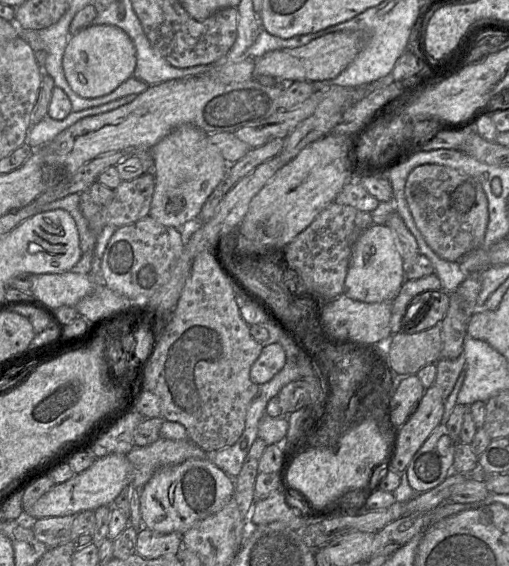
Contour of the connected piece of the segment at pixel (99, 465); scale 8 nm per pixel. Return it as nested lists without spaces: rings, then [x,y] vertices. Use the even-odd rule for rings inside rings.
[[[114,453],[96,458],[85,471],[74,474],[68,481],[55,484],[29,508],[30,519],[77,515],[86,510],[94,511],[101,506],[112,506],[122,489],[131,483],[131,465],[125,454]]]

